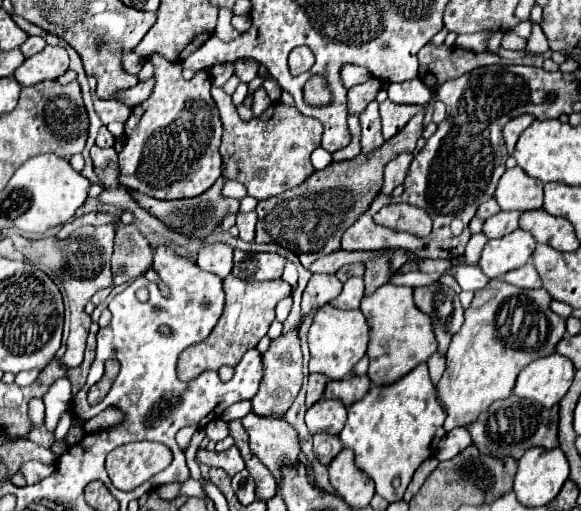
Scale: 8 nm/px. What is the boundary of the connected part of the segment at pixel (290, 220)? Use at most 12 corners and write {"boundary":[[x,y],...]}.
{"boundary":[[423,111],[377,151],[331,161],[257,205],[257,243],[303,267],[341,249],[343,231],[413,151]]}

